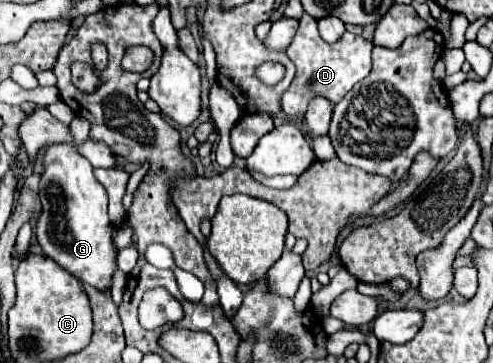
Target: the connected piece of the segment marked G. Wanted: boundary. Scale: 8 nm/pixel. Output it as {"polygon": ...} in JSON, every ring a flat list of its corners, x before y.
{"polygon":[[55,144,45,152,39,198,41,214,37,216,35,236,43,254,83,284,97,290,109,290,115,274,117,248,113,246,113,226,107,216,107,192,93,176,93,166,75,146]]}

